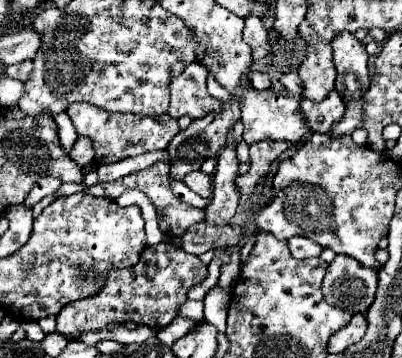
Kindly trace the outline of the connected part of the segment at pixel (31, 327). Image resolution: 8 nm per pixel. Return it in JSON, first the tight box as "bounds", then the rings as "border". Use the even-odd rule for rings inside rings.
{"bounds":[20,320,46,342],"border":[[[22,320],[22,322],[20,322],[20,326],[24,328],[26,336],[28,336],[30,340],[34,340],[34,342],[42,342],[42,340],[44,340],[44,336],[46,336],[46,334],[40,330],[38,322],[28,322],[28,320]]]}

